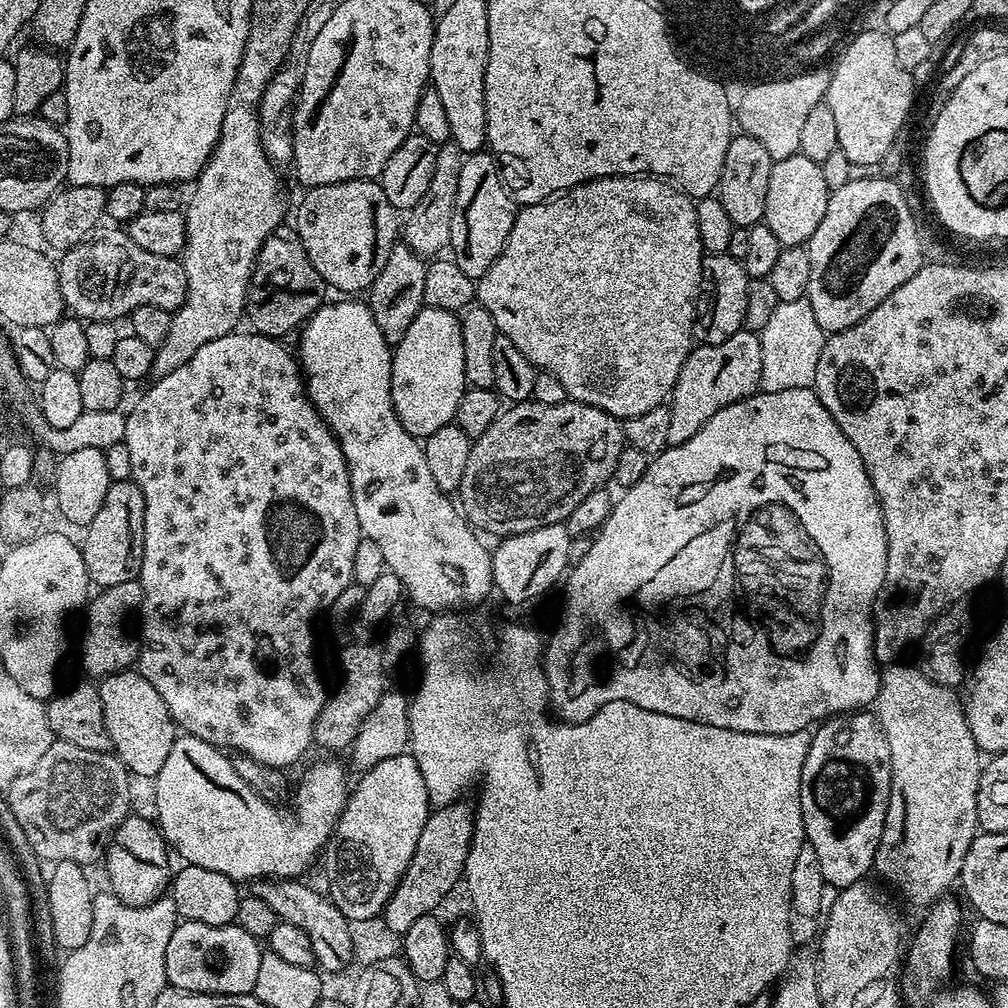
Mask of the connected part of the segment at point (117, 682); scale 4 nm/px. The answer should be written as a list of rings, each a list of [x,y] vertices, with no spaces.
[[[125,670],[114,672],[99,681],[100,697],[102,698],[102,714],[106,718],[106,730],[110,734],[112,752],[128,767],[133,777],[148,776],[155,778],[158,770],[162,770],[162,762],[170,755],[170,746],[174,746],[178,735],[178,725],[172,719],[166,702],[162,702],[162,694],[150,686],[150,682],[141,676],[139,671]]]

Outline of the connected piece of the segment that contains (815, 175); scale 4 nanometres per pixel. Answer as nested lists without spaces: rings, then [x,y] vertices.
[[[799,154],[785,160],[777,160],[770,170],[763,223],[768,224],[770,230],[774,230],[781,246],[807,245],[814,230],[818,230],[818,222],[822,222],[822,214],[826,214],[829,195],[819,164]]]

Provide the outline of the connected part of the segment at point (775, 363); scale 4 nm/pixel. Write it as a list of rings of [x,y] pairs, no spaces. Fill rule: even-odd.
[[[807,298],[798,302],[780,302],[770,322],[759,332],[762,346],[762,374],[760,388],[766,392],[812,388],[818,370],[818,354],[822,354],[826,334],[814,318],[814,310]]]

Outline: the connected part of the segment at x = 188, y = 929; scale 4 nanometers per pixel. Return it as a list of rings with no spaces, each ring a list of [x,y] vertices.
[[[180,920],[170,942],[166,942],[166,978],[173,988],[205,992],[211,996],[246,996],[258,982],[258,962],[262,944],[235,923],[206,926],[202,922]]]

